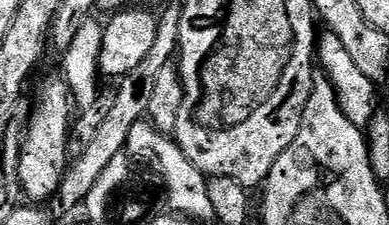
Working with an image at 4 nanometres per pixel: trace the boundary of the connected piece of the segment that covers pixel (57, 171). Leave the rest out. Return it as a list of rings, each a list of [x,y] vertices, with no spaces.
[[[61,76],[50,77],[38,89],[38,102],[32,105],[32,112],[25,123],[25,134],[22,138],[22,151],[19,155],[19,175],[22,184],[22,192],[27,198],[31,197],[31,202],[46,203],[49,197],[53,198],[62,185],[62,180],[66,174],[72,158],[69,153],[70,131],[72,118],[75,116],[76,106],[70,90],[66,87],[66,82]]]

